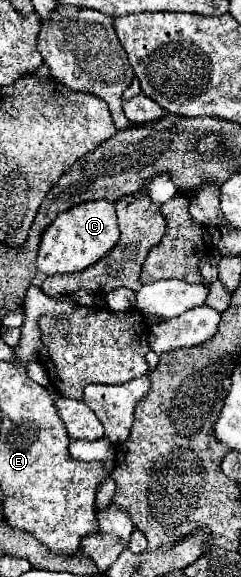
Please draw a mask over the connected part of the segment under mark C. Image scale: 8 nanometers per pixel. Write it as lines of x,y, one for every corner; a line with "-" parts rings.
109,200
83,202
83,204
69,208
63,214
59,214
57,220
43,232
39,256
37,256
37,270
45,272
47,276
79,272
79,270
95,264
115,244
117,244
115,202
109,202

